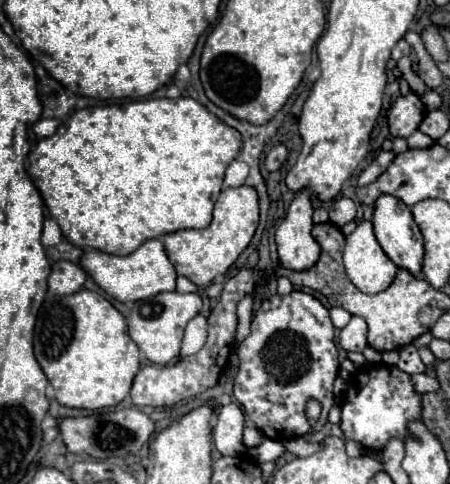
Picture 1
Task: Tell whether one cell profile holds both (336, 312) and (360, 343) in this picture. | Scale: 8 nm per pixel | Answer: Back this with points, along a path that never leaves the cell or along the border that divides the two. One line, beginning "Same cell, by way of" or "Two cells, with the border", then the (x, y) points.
Two cells, with the border (337, 331), (340, 331), (341, 329), (343, 329), (343, 327), (346, 327), (349, 324), (349, 321), (351, 320), (352, 316)

